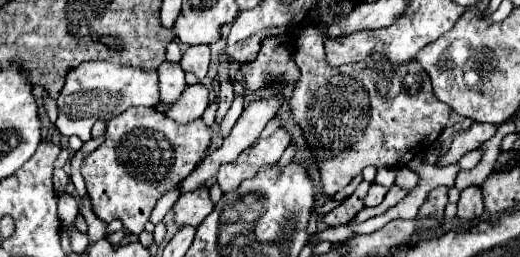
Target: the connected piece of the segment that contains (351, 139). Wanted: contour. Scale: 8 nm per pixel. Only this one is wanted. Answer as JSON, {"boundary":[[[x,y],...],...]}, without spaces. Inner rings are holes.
{"boundary":[[[309,26],[297,38],[295,62],[301,68],[301,80],[293,88],[289,110],[313,158],[319,158],[325,196],[341,192],[367,166],[407,166],[415,154],[437,142],[449,122],[451,108],[435,98],[427,72],[415,60],[395,68],[375,54],[359,64],[331,68],[325,62],[321,32]]]}

